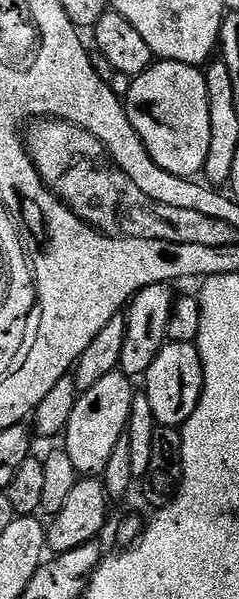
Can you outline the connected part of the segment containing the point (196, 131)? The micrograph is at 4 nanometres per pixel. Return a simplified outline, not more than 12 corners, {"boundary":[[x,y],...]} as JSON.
{"boundary":[[156,61],[125,105],[161,169],[188,180],[209,156],[207,75]]}

